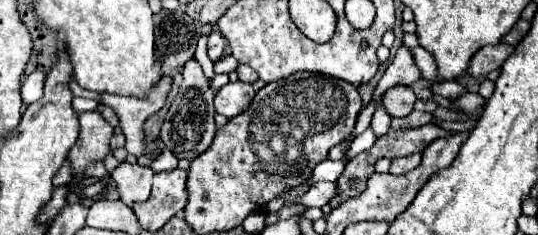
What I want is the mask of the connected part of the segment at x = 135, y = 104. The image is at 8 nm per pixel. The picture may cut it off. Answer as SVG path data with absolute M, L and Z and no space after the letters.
M163 76L145 98L117 96L117 94L101 94L103 104L111 106L121 120L121 130L125 134L125 148L133 156L141 156L147 152L143 125L148 117L155 114L165 104L165 96L171 88L171 78Z

